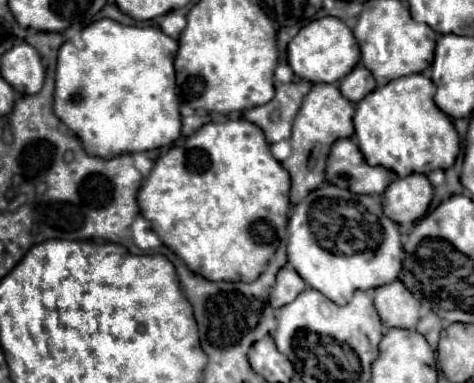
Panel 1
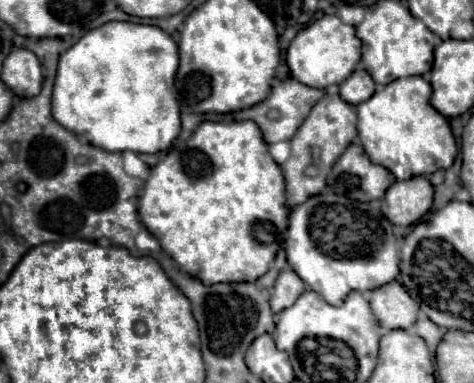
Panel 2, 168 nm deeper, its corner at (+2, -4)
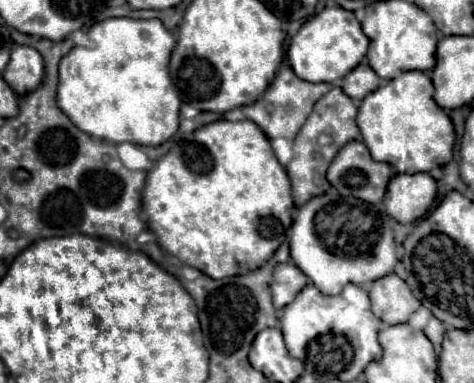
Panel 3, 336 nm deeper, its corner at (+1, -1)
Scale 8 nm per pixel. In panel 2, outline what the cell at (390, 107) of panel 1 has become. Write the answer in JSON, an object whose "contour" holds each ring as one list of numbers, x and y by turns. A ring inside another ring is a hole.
{"contour":[[408,76,386,84,372,98,358,104,358,136,362,140,362,148,370,156,370,162,388,168,396,176,396,180,408,180,412,176,426,176,440,168,450,168,456,158,458,148,450,124,438,110,432,108,430,96,430,82,426,82,422,76]]}

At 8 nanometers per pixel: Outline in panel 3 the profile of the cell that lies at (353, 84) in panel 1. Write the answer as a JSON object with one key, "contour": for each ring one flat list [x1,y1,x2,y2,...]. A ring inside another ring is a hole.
{"contour":[[361,61,351,73,347,73,341,81,341,89,359,103,367,93,373,93,381,85,381,79,375,75,375,71,369,67,367,61]]}

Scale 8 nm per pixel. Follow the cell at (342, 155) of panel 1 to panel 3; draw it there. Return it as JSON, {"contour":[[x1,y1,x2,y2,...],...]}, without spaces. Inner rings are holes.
{"contour":[[349,141,333,159,333,163,327,169,327,181,341,193,341,195,353,195,367,203,381,203,387,183,393,177,393,169,387,163,377,163,371,159,369,149,361,141]]}

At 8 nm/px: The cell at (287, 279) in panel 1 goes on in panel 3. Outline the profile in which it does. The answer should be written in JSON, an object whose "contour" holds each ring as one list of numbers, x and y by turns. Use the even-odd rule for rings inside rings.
{"contour":[[293,263,277,265,271,283,275,309,283,309,285,305,289,305,305,285,307,285,307,277]]}

